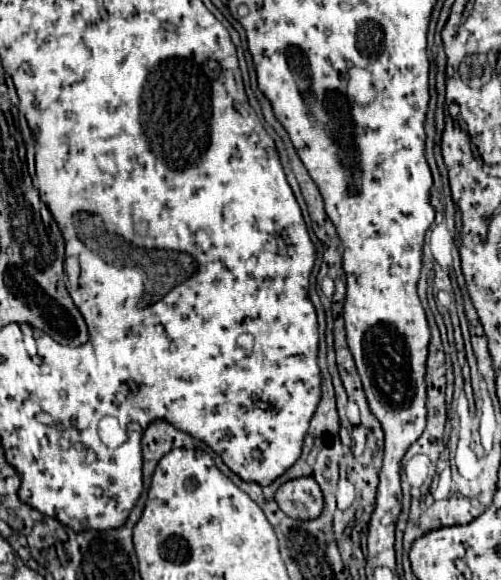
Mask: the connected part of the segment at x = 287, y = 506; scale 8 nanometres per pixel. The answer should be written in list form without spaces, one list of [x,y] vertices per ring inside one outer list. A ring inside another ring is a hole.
[[[312,477],[292,479],[276,491],[276,503],[292,519],[316,519],[322,511],[322,491]]]

